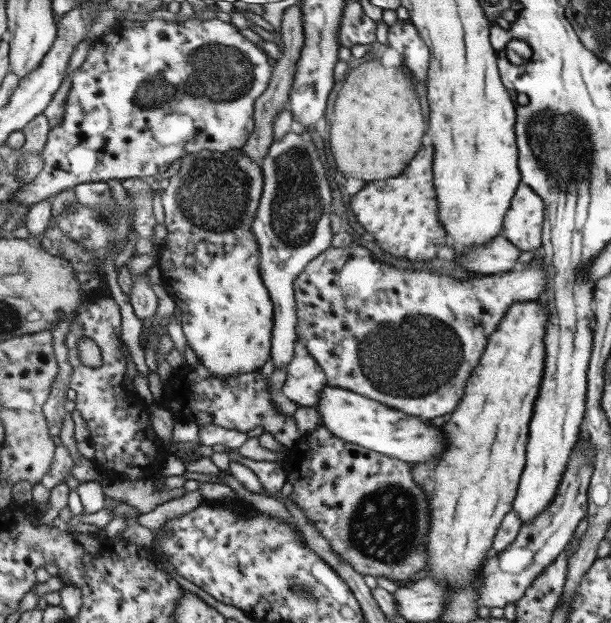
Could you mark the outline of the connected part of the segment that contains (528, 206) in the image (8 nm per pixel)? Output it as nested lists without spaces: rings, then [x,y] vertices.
[[[520,183],[505,212],[501,235],[520,251],[532,251],[540,245],[544,205],[542,199],[524,183]]]

